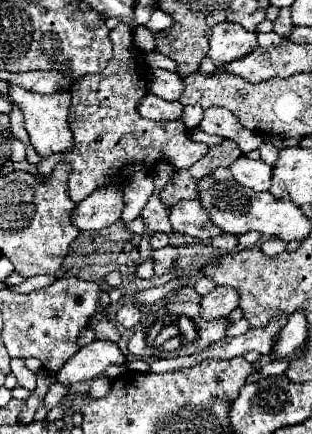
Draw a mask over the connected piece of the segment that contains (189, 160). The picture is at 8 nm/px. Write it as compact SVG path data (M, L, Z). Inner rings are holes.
M118 24L114 30L110 30L110 40L114 46L114 56L110 58L108 66L98 74L78 78L78 82L74 82L70 88L72 104L68 122L74 136L74 150L40 158L36 164L40 174L50 174L58 162L70 162L72 174L68 194L74 202L82 202L98 186L106 186L122 174L128 178L138 170L150 172L160 160L168 160L174 168L188 168L210 150L206 144L192 142L186 136L186 126L180 120L156 122L138 114L140 100L148 94L148 66L144 52L136 48L132 28L126 24Z

